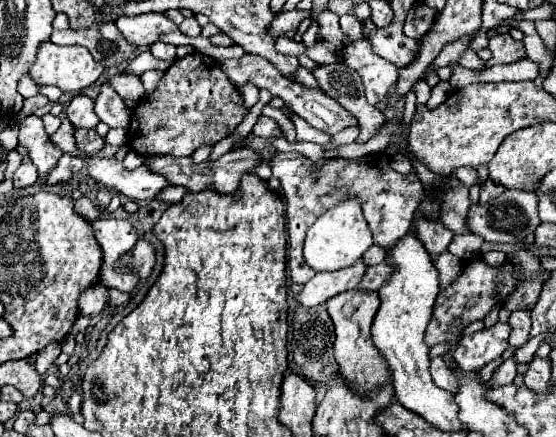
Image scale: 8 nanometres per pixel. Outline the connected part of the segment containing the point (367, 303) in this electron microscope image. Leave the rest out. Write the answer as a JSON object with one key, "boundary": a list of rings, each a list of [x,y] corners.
{"boundary":[[[352,289],[352,291],[344,291],[342,295],[334,295],[332,299],[328,299],[328,303],[324,303],[334,327],[336,327],[336,341],[334,341],[334,357],[340,365],[340,373],[348,379],[348,383],[360,393],[360,395],[372,395],[384,381],[390,379],[390,369],[384,363],[384,359],[380,357],[380,353],[376,351],[376,347],[370,341],[370,327],[374,321],[374,315],[380,307],[380,299],[378,293],[374,291],[360,291],[360,289]]]}

